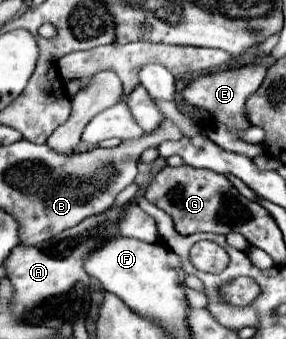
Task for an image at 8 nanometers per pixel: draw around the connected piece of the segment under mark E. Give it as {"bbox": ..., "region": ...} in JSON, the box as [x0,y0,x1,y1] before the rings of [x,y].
{"bbox":[182,65,266,139],"region":[[[246,65],[242,69],[208,73],[188,83],[188,87],[182,91],[182,99],[210,111],[216,117],[216,121],[226,125],[236,139],[242,139],[242,133],[250,127],[246,113],[246,99],[262,85],[264,75],[266,75],[266,65]]]}

